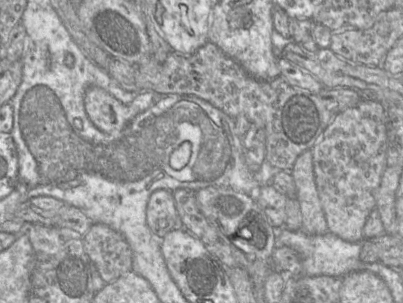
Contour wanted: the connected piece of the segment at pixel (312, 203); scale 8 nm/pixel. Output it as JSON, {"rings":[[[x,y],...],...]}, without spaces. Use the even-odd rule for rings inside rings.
{"rings":[[[312,151],[300,154],[291,171],[296,186],[296,199],[302,214],[302,230],[311,235],[327,232],[327,222],[315,182]]]}

